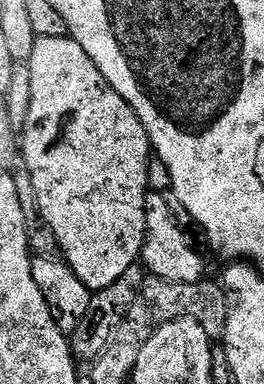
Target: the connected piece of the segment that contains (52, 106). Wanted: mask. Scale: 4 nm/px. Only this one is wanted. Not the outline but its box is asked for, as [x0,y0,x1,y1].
[18,36,154,292]

